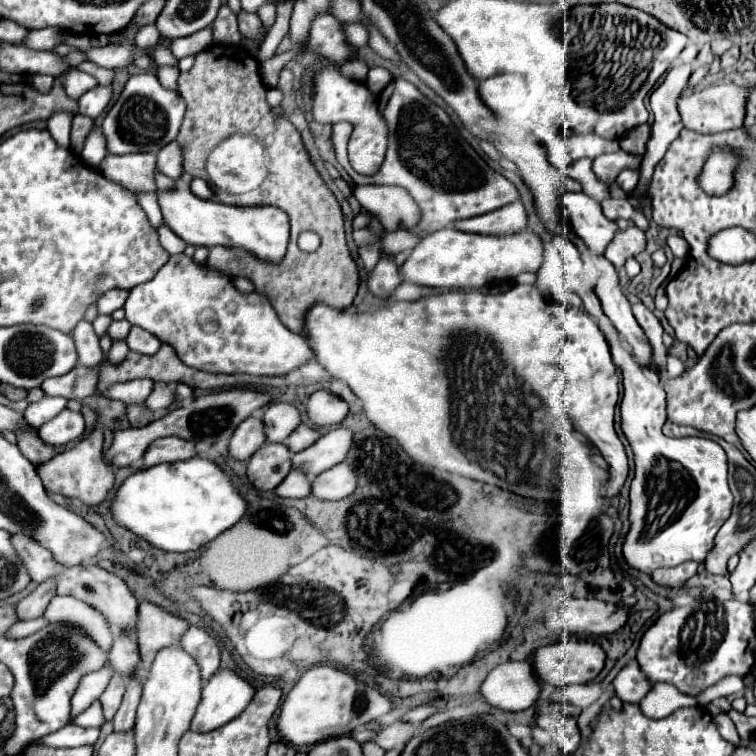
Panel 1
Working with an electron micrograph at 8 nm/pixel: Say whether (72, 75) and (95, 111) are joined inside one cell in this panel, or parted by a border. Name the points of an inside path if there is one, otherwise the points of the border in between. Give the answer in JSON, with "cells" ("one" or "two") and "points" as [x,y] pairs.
{"cells":"two","points":[[78,101],[84,94],[86,94],[86,92],[93,90],[96,86],[99,85]]}

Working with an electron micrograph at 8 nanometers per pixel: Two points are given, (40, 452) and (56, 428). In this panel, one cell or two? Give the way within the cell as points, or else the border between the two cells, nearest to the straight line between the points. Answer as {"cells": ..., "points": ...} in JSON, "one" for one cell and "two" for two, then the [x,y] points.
{"cells":"two","points":[[37,429],[37,433],[39,433],[40,438],[46,444],[56,446],[68,445],[70,442],[77,440],[84,433],[85,430]]}

